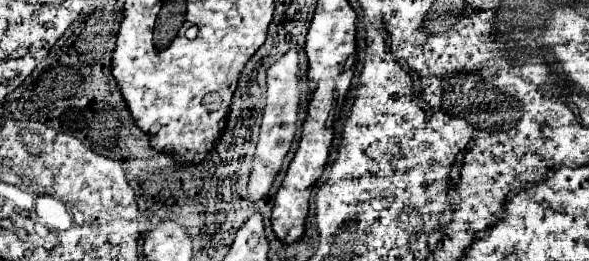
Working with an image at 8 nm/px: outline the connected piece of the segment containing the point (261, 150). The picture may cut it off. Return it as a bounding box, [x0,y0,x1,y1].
[249,46,299,200]

